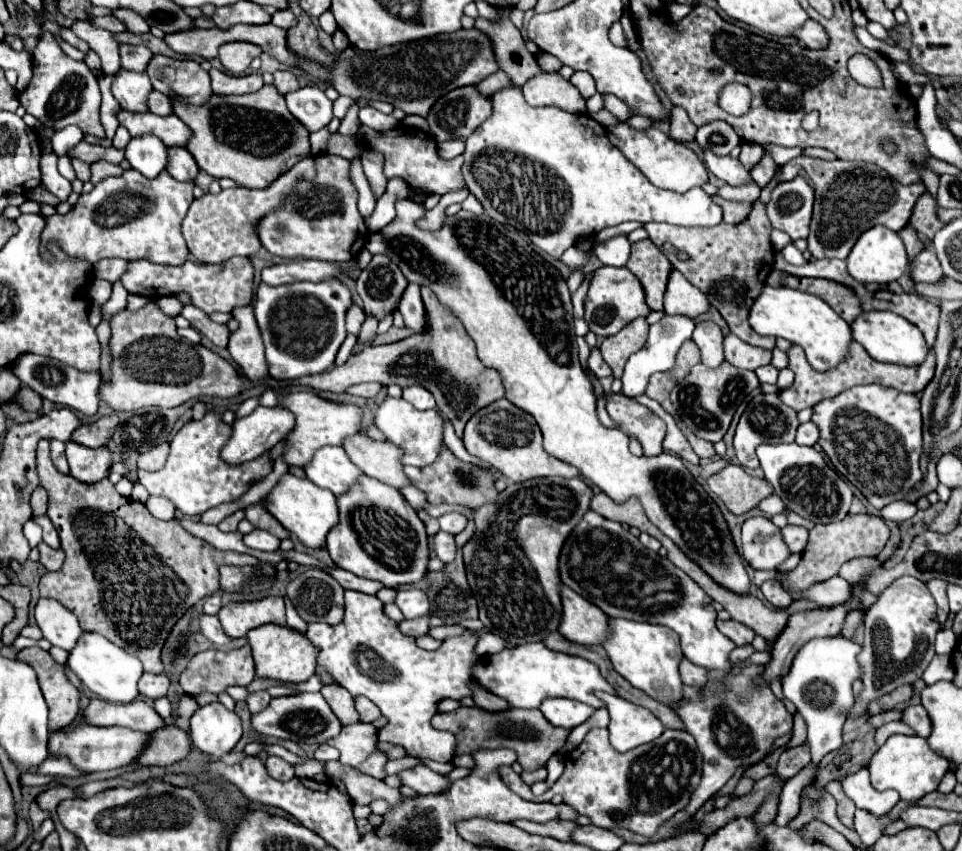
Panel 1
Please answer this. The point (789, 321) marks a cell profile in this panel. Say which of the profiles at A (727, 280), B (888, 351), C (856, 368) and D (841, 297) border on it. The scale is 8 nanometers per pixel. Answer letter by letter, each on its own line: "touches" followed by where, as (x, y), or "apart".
A: touches (749, 321)
B: touches (851, 332)
C: touches (826, 370)
D: touches (819, 298)

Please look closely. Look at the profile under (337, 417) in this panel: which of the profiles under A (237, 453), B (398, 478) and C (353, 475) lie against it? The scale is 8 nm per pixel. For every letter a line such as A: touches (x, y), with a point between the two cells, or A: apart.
A: touches (293, 414)
B: touches (351, 437)
C: touches (319, 449)

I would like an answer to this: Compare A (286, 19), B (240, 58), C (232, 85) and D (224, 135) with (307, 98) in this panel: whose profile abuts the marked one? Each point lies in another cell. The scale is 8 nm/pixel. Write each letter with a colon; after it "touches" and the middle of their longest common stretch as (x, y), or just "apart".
A: apart
B: apart
C: apart
D: touches (295, 116)

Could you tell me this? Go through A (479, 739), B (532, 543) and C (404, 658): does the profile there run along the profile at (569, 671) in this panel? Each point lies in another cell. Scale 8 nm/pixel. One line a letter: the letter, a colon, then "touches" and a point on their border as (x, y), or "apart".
A: touches (523, 709)
B: touches (525, 643)
C: touches (472, 668)

